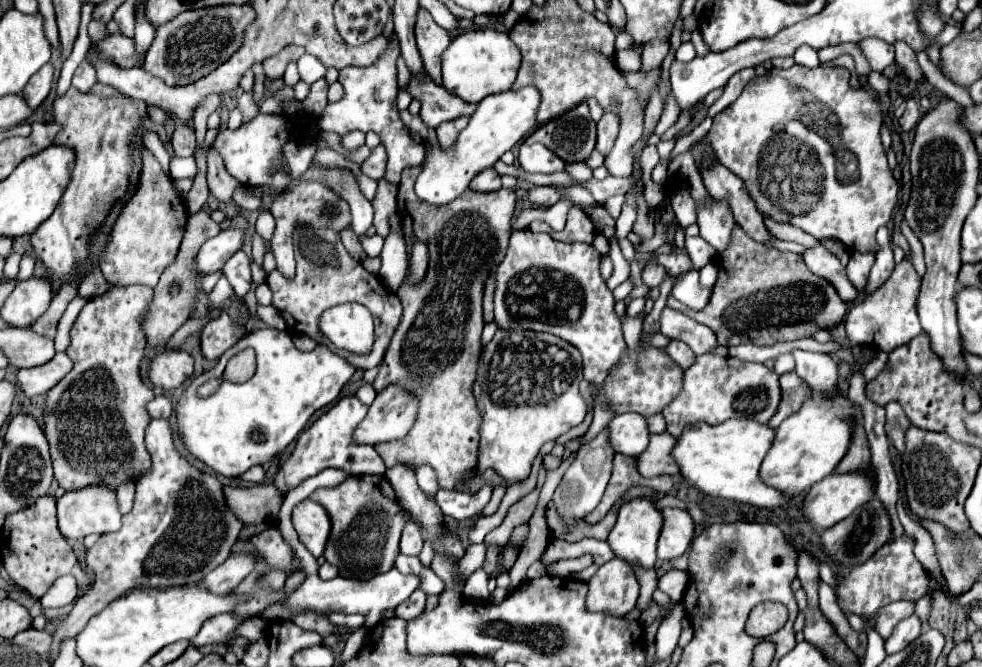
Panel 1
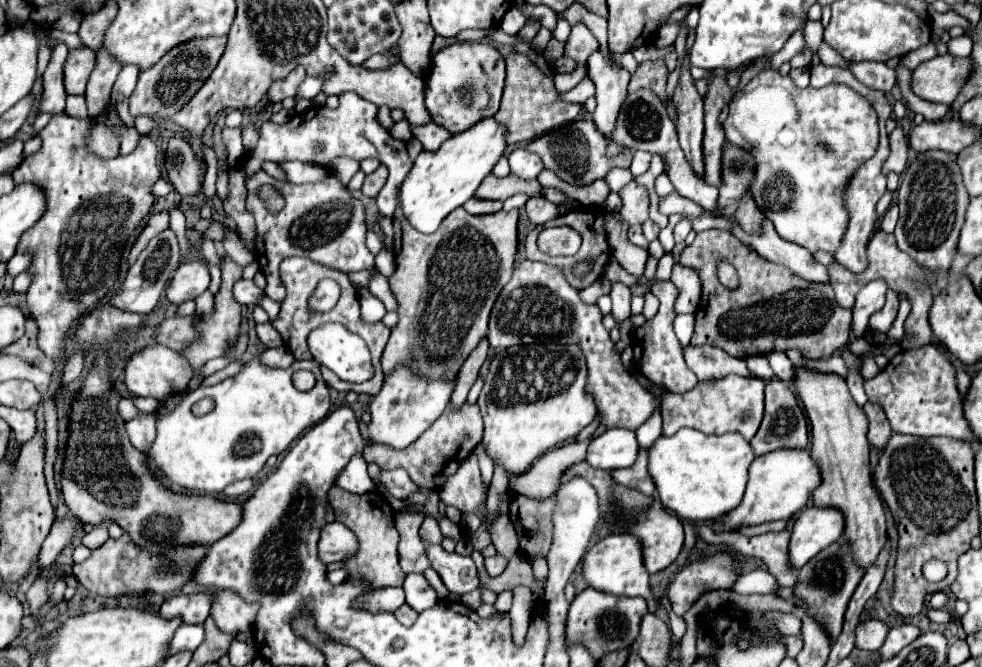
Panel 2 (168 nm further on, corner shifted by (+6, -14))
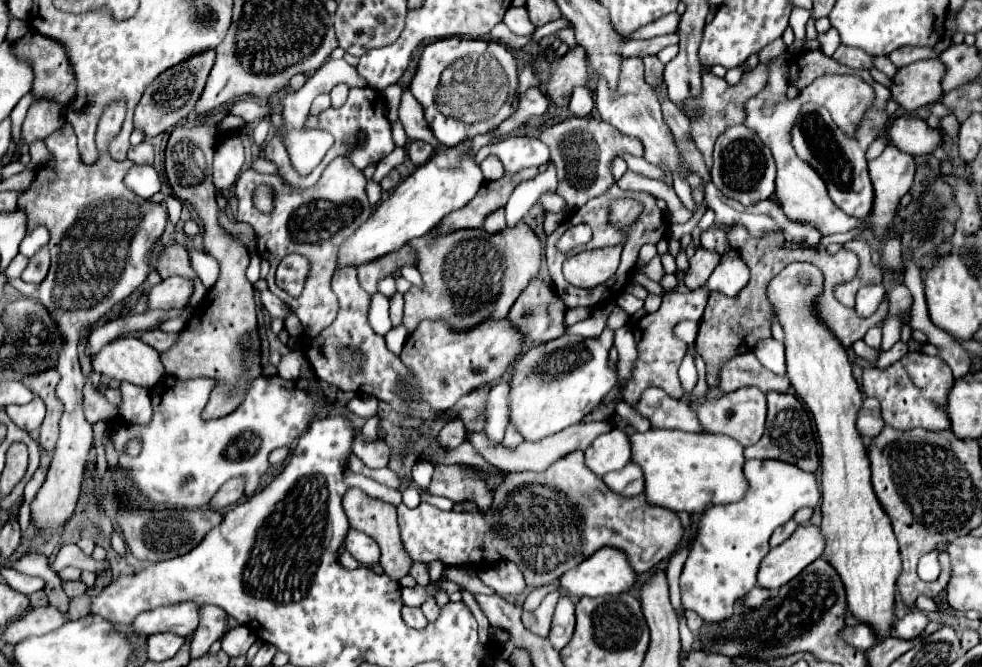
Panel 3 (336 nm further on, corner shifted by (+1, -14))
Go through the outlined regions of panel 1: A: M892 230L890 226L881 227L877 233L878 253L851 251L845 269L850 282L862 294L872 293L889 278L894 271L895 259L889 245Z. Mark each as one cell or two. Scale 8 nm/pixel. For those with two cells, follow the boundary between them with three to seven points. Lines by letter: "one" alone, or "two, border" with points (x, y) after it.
A: two, border (875, 253), (867, 278), (865, 289), (867, 292)

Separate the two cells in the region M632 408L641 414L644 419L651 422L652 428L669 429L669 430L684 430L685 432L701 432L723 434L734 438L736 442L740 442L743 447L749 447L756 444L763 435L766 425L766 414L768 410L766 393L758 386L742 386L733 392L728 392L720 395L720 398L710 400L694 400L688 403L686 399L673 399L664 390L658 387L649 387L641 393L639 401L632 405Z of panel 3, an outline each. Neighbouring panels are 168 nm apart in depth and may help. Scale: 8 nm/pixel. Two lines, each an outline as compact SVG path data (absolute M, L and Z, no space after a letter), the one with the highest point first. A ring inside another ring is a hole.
M742 386L733 392L720 395L720 398L694 400L690 403L690 407L697 416L702 431L729 436L740 442L743 447L756 444L763 435L768 406L766 393L758 386Z
M649 387L641 393L639 401L632 408L651 422L652 428L684 430L685 432L701 432L702 427L686 399L673 399L658 387Z

